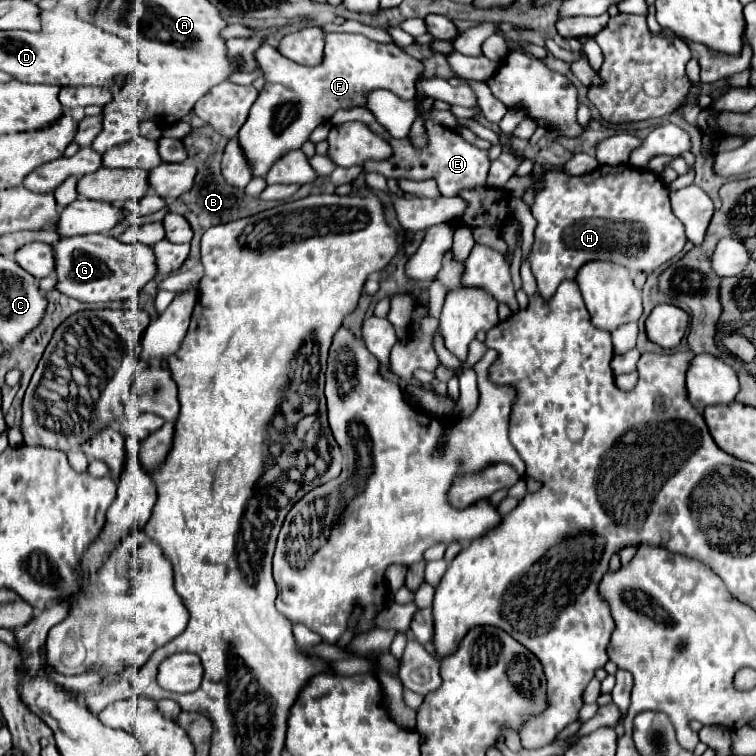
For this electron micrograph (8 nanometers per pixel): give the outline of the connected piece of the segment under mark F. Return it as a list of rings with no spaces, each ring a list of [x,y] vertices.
[[[326,33],[324,43],[328,61],[322,61],[318,67],[298,65],[282,57],[268,43],[256,49],[254,57],[264,71],[266,85],[238,133],[238,145],[252,169],[252,177],[266,177],[278,159],[298,149],[320,123],[336,113],[336,109],[362,107],[370,91],[388,89],[400,99],[412,99],[416,95],[416,79],[422,75],[424,65],[400,47],[372,41],[360,33]]]

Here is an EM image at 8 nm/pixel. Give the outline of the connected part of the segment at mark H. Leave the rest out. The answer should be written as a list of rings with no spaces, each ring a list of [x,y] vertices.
[[[600,165],[596,171],[580,177],[566,175],[558,169],[548,171],[544,177],[544,189],[536,195],[536,203],[532,205],[532,215],[536,217],[538,227],[530,265],[534,267],[538,291],[546,301],[556,293],[564,279],[574,281],[578,269],[588,261],[612,261],[630,271],[652,273],[676,257],[686,245],[684,225],[670,209],[670,191],[664,181],[652,171],[636,171],[630,165]]]

